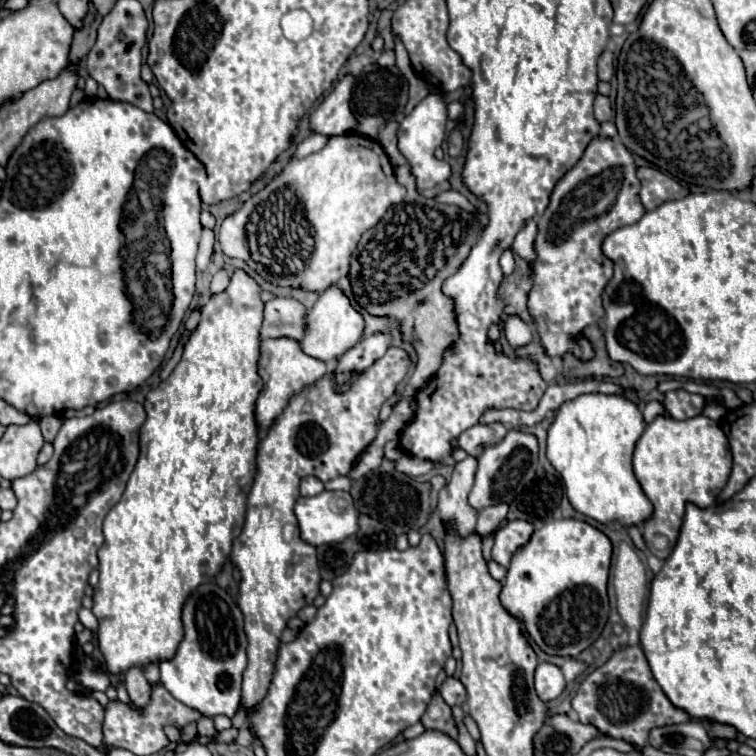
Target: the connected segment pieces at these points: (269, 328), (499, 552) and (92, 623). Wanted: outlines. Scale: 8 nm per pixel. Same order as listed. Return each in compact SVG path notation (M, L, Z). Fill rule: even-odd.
M276 297L276 299L266 303L266 307L264 307L264 323L262 323L262 329L260 329L262 339L282 337L282 335L292 337L292 339L302 339L304 331L306 331L306 307L300 301Z
M508 521L506 527L502 527L494 539L492 547L492 559L504 567L510 565L510 559L514 551L524 547L530 541L530 535L534 533L532 523L528 521Z
M80 609L78 615L80 615L80 621L82 621L82 625L86 629L90 629L90 631L96 631L98 629L98 619L94 617L94 613L90 609Z

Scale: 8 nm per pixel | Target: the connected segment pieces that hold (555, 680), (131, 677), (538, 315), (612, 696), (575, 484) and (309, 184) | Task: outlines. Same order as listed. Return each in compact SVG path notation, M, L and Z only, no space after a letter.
M540 663L536 667L534 681L536 681L536 693L544 703L560 697L560 693L566 687L566 681L564 681L560 667L556 667L554 663Z
M130 667L124 673L124 681L126 681L126 687L128 687L128 695L136 705L142 707L150 701L150 685L148 685L140 667Z
M592 139L586 147L580 161L556 183L550 205L544 215L538 217L538 235L534 241L536 261L528 261L532 287L528 291L528 311L536 325L536 335L540 345L544 347L548 357L562 357L564 353L572 353L580 361L588 361L594 357L592 343L582 335L582 331L604 319L602 307L602 291L612 279L614 263L602 253L602 241L612 231L632 225L646 213L640 197L640 181L636 177L636 163L632 153L616 139Z
M628 645L614 651L604 665L594 669L574 695L572 709L578 713L582 723L594 725L602 735L610 739L624 739L640 747L648 745L650 729L692 721L684 709L670 703L662 687L656 683L640 645Z
M588 393L580 395L574 401L564 403L558 413L554 423L547 431L548 460L552 467L560 473L564 485L566 485L566 495L574 511L610 525L610 523L620 523L624 527L638 527L646 523L652 517L652 503L646 499L640 483L634 477L632 471L632 451L642 435L646 423L638 407L620 397L620 395L604 395L604 393Z
M354 133L350 137L332 135L318 153L290 161L262 191L252 195L236 213L228 215L218 239L228 257L244 259L248 267L272 285L292 285L322 293L330 283L338 283L348 275L350 259L362 233L372 229L390 207L402 203L404 195L406 189L396 181L390 159L378 141Z

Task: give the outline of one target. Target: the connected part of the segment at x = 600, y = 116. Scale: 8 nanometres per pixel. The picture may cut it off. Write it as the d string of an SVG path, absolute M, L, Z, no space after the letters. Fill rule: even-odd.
M598 95L596 101L594 101L594 117L598 123L604 123L604 121L612 121L612 107L610 107L610 99L604 97L604 95Z

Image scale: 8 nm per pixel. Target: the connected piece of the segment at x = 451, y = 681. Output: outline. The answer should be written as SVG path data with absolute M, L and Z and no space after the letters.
M446 677L446 681L440 687L440 695L442 695L442 699L450 707L462 705L466 701L466 689L464 689L464 685L458 679L454 679L454 677Z

